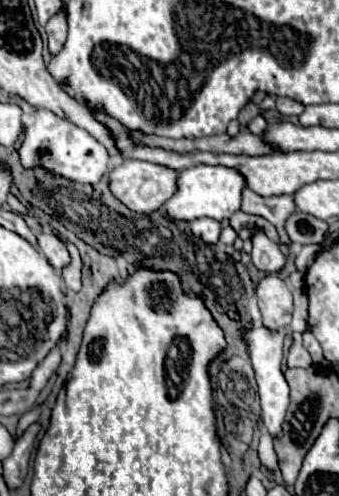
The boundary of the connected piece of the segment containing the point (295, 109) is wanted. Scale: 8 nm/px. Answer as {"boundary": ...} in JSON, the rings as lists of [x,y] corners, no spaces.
{"boundary":[[[277,97],[275,99],[275,105],[277,105],[277,111],[281,111],[283,115],[299,115],[305,107],[295,103],[293,99],[287,99],[287,97]]]}

